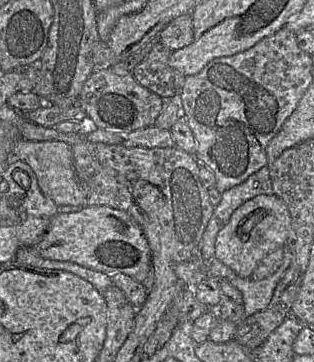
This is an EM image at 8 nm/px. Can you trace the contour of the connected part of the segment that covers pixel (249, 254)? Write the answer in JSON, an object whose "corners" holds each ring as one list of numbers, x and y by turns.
{"corners":[[275,194,258,195,240,205,219,230,214,256,238,277,248,278,269,252,283,248,291,225,284,201]]}

